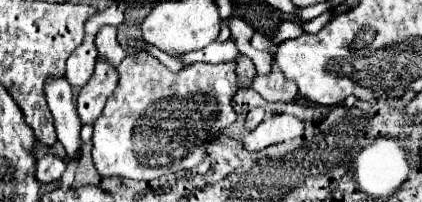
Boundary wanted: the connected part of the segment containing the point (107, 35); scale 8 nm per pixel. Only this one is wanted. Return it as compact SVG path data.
M102 26L94 44L96 44L98 56L102 60L106 60L110 66L118 66L122 62L122 58L126 56L126 52L122 50L122 46L116 40L116 28L114 26Z

